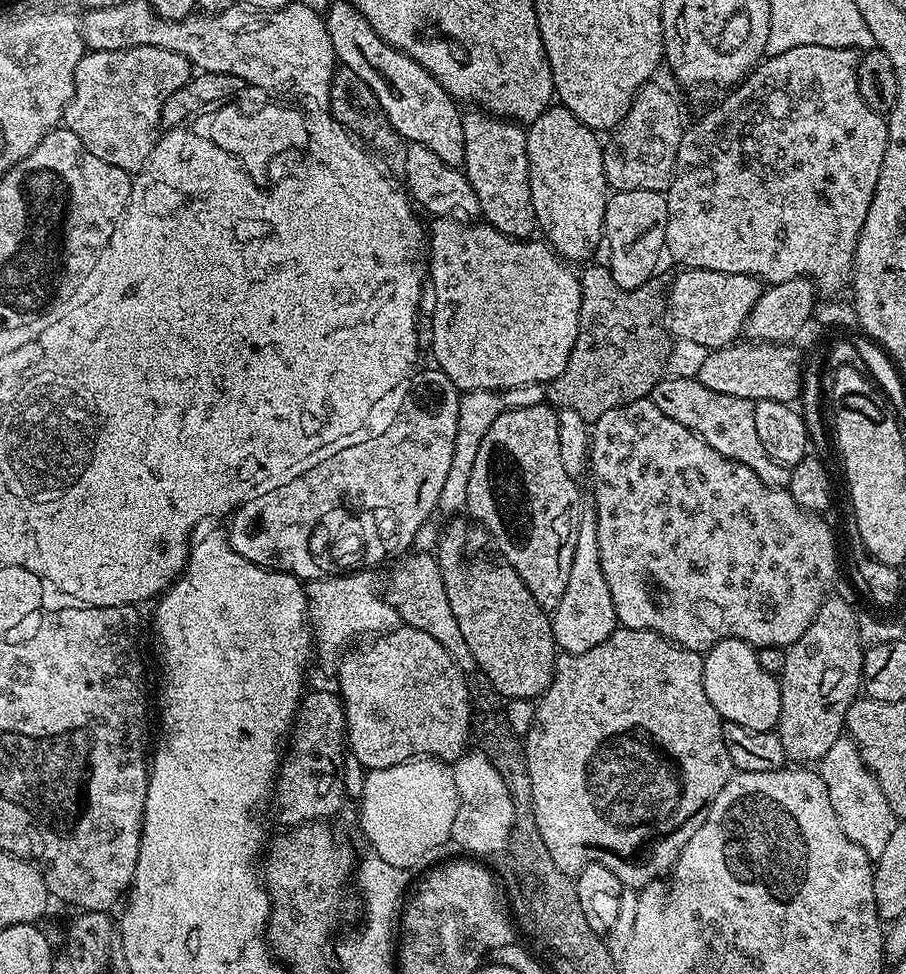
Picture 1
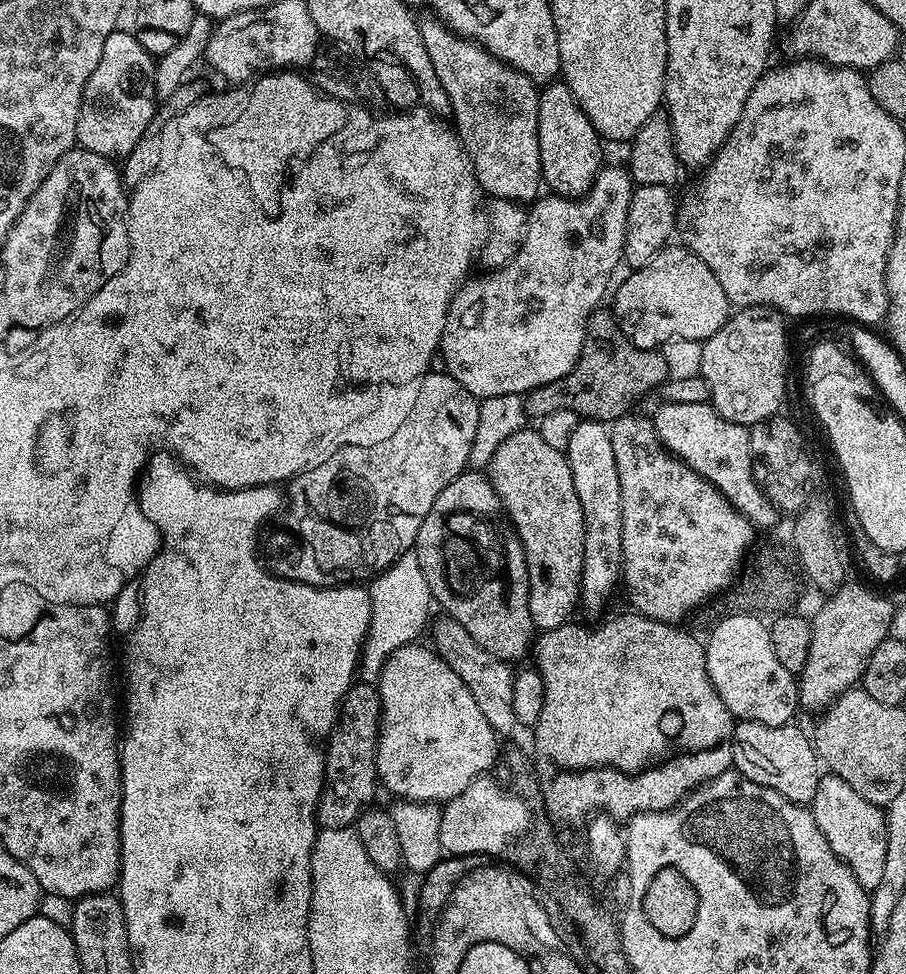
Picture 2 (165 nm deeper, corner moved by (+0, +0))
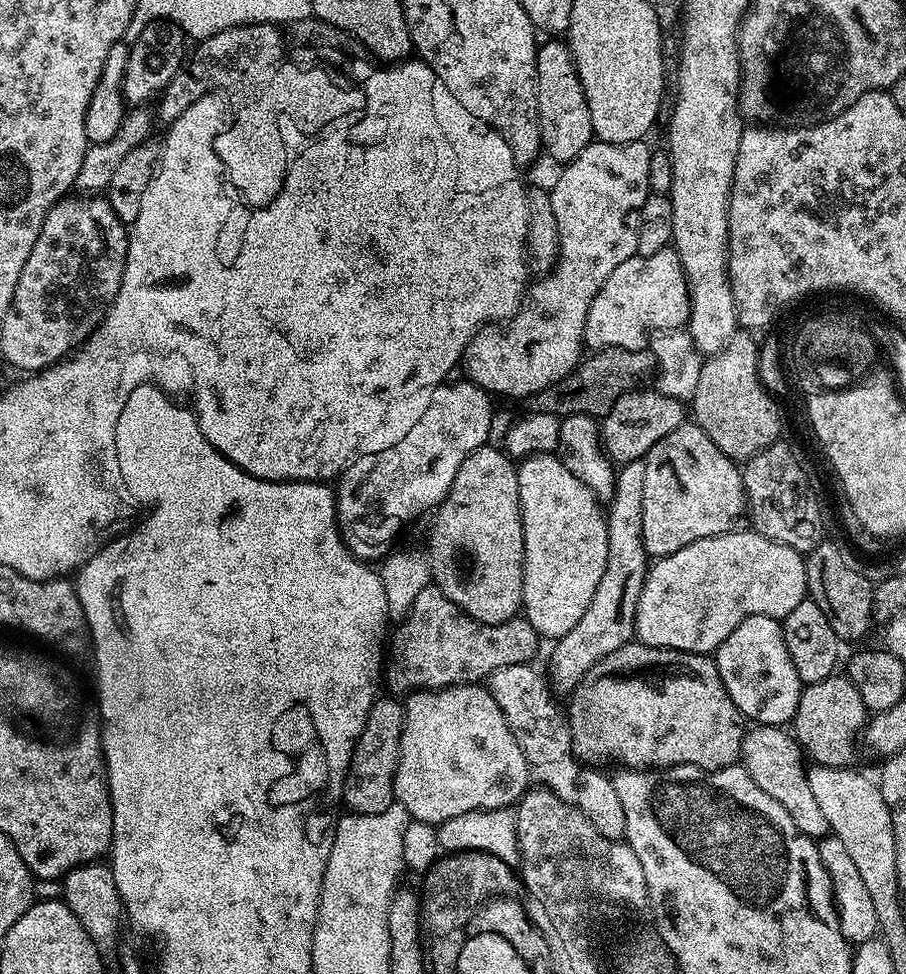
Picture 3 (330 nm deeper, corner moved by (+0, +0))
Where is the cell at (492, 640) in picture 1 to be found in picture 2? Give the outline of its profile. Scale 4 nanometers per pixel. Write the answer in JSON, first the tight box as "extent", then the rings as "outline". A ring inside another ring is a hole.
{"extent":[414,470,538,662],"outline":[[[466,470],[458,474],[458,478],[454,478],[454,482],[450,482],[450,486],[446,486],[446,490],[442,490],[442,494],[434,498],[430,514],[426,514],[426,518],[422,518],[422,526],[418,526],[418,538],[414,545],[416,557],[422,566],[422,574],[426,574],[426,582],[432,591],[432,599],[439,607],[441,604],[444,607],[443,611],[464,627],[466,634],[470,634],[470,638],[474,638],[474,642],[478,642],[482,650],[494,654],[494,658],[499,660],[517,662],[516,660],[522,659],[527,652],[529,655],[533,651],[534,637],[538,632],[536,624],[530,618],[528,568],[524,548],[520,544],[508,544],[508,580],[512,580],[512,588],[500,588],[500,584],[492,584],[488,592],[480,592],[480,596],[476,596],[476,600],[468,600],[468,604],[464,604],[464,600],[456,600],[456,596],[448,596],[448,588],[444,588],[444,580],[440,580],[440,524],[444,524],[444,512],[452,512],[452,508],[480,508],[480,512],[500,512],[502,505],[500,495],[494,490],[491,479],[480,470]]]}

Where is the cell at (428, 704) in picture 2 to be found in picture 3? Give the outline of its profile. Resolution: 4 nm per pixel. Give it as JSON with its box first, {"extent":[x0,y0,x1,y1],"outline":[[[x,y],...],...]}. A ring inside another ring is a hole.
{"extent":[394,683,528,825],"outline":[[[479,683],[454,684],[450,688],[417,690],[403,701],[404,725],[400,739],[400,757],[394,774],[394,800],[413,820],[440,825],[458,814],[483,808],[507,808],[515,805],[528,791],[528,759],[514,738],[498,702]]]}

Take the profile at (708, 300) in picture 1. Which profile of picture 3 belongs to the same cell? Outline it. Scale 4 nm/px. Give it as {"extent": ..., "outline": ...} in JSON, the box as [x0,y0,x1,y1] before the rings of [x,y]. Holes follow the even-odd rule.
{"extent":[584,246,691,350],"outline":[[[669,246],[649,256],[637,254],[622,262],[622,266],[614,266],[614,274],[602,282],[598,294],[590,302],[584,327],[585,345],[592,350],[643,348],[655,333],[684,328],[691,305],[688,276],[675,248]]]}

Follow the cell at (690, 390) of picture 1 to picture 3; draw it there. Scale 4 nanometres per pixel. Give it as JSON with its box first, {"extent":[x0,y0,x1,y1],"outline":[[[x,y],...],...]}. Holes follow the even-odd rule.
{"extent":[642,422,746,557],"outline":[[[686,422],[666,434],[643,462],[646,483],[642,489],[642,542],[649,557],[669,556],[690,542],[698,542],[698,538],[737,531],[736,523],[746,512],[741,469],[695,422]]]}

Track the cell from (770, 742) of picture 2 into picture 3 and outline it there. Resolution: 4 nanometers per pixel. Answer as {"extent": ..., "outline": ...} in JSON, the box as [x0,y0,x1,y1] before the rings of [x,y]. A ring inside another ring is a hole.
{"extent":[740,724,829,838],"outline":[[[756,724],[744,733],[744,745],[740,751],[742,766],[790,814],[794,826],[802,830],[802,834],[813,838],[829,835],[826,817],[814,799],[813,791],[807,782],[806,756],[799,742],[791,731],[775,724]],[[785,731],[785,732],[784,732]],[[805,760],[805,762],[804,762]]]}

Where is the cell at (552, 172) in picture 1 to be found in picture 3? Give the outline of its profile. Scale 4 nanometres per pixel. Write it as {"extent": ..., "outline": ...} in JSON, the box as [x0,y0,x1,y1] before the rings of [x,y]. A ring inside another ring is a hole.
{"extent":[536,38,594,162],"outline":[[[548,38],[536,49],[536,97],[540,115],[540,143],[559,162],[573,160],[587,144],[593,143],[594,133],[586,94],[576,73],[576,62],[567,43],[560,38]]]}

